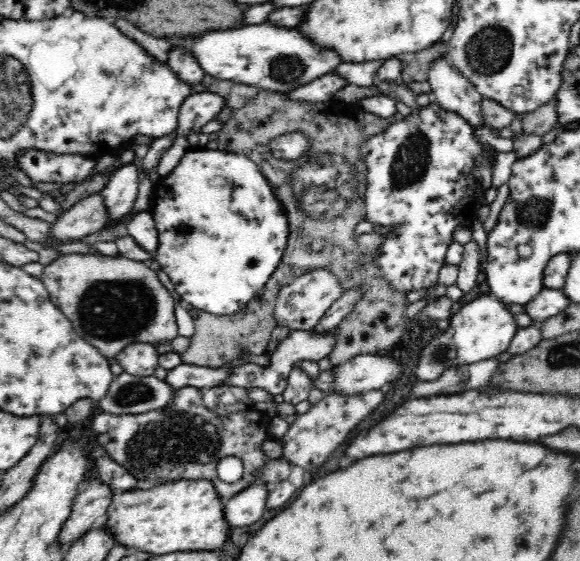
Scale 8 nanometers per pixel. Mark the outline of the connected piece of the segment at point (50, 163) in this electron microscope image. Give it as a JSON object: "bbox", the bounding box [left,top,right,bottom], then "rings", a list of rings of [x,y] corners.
{"bbox":[16,147,98,183],"rings":[[[24,147],[18,151],[16,162],[32,183],[82,183],[92,175],[98,157],[92,158],[81,153],[52,153]]]}

